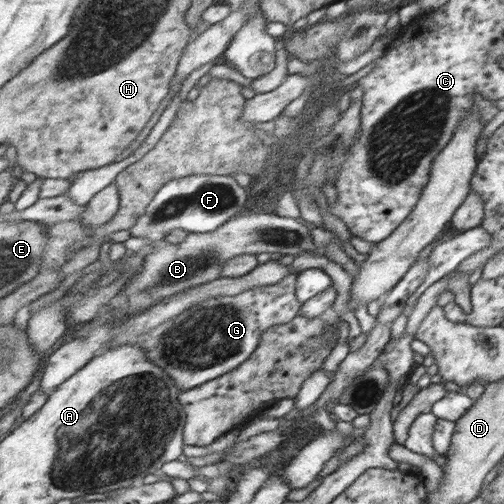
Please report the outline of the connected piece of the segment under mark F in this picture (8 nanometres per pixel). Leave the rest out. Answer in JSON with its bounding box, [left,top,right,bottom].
[130,175,250,240]

